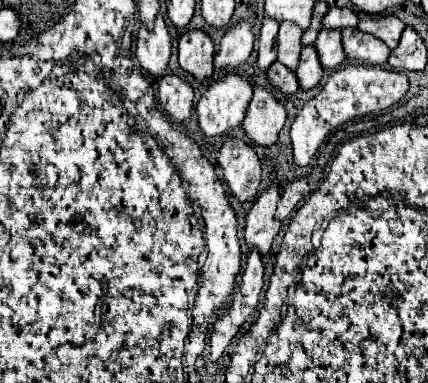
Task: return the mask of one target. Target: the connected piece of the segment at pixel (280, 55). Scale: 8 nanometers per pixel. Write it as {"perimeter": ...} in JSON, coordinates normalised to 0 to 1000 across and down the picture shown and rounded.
{"perimeter":[[[661,57],[647,89],[647,157],[685,188],[694,183],[694,167],[699,167],[703,89],[708,78],[680,57]]]}

